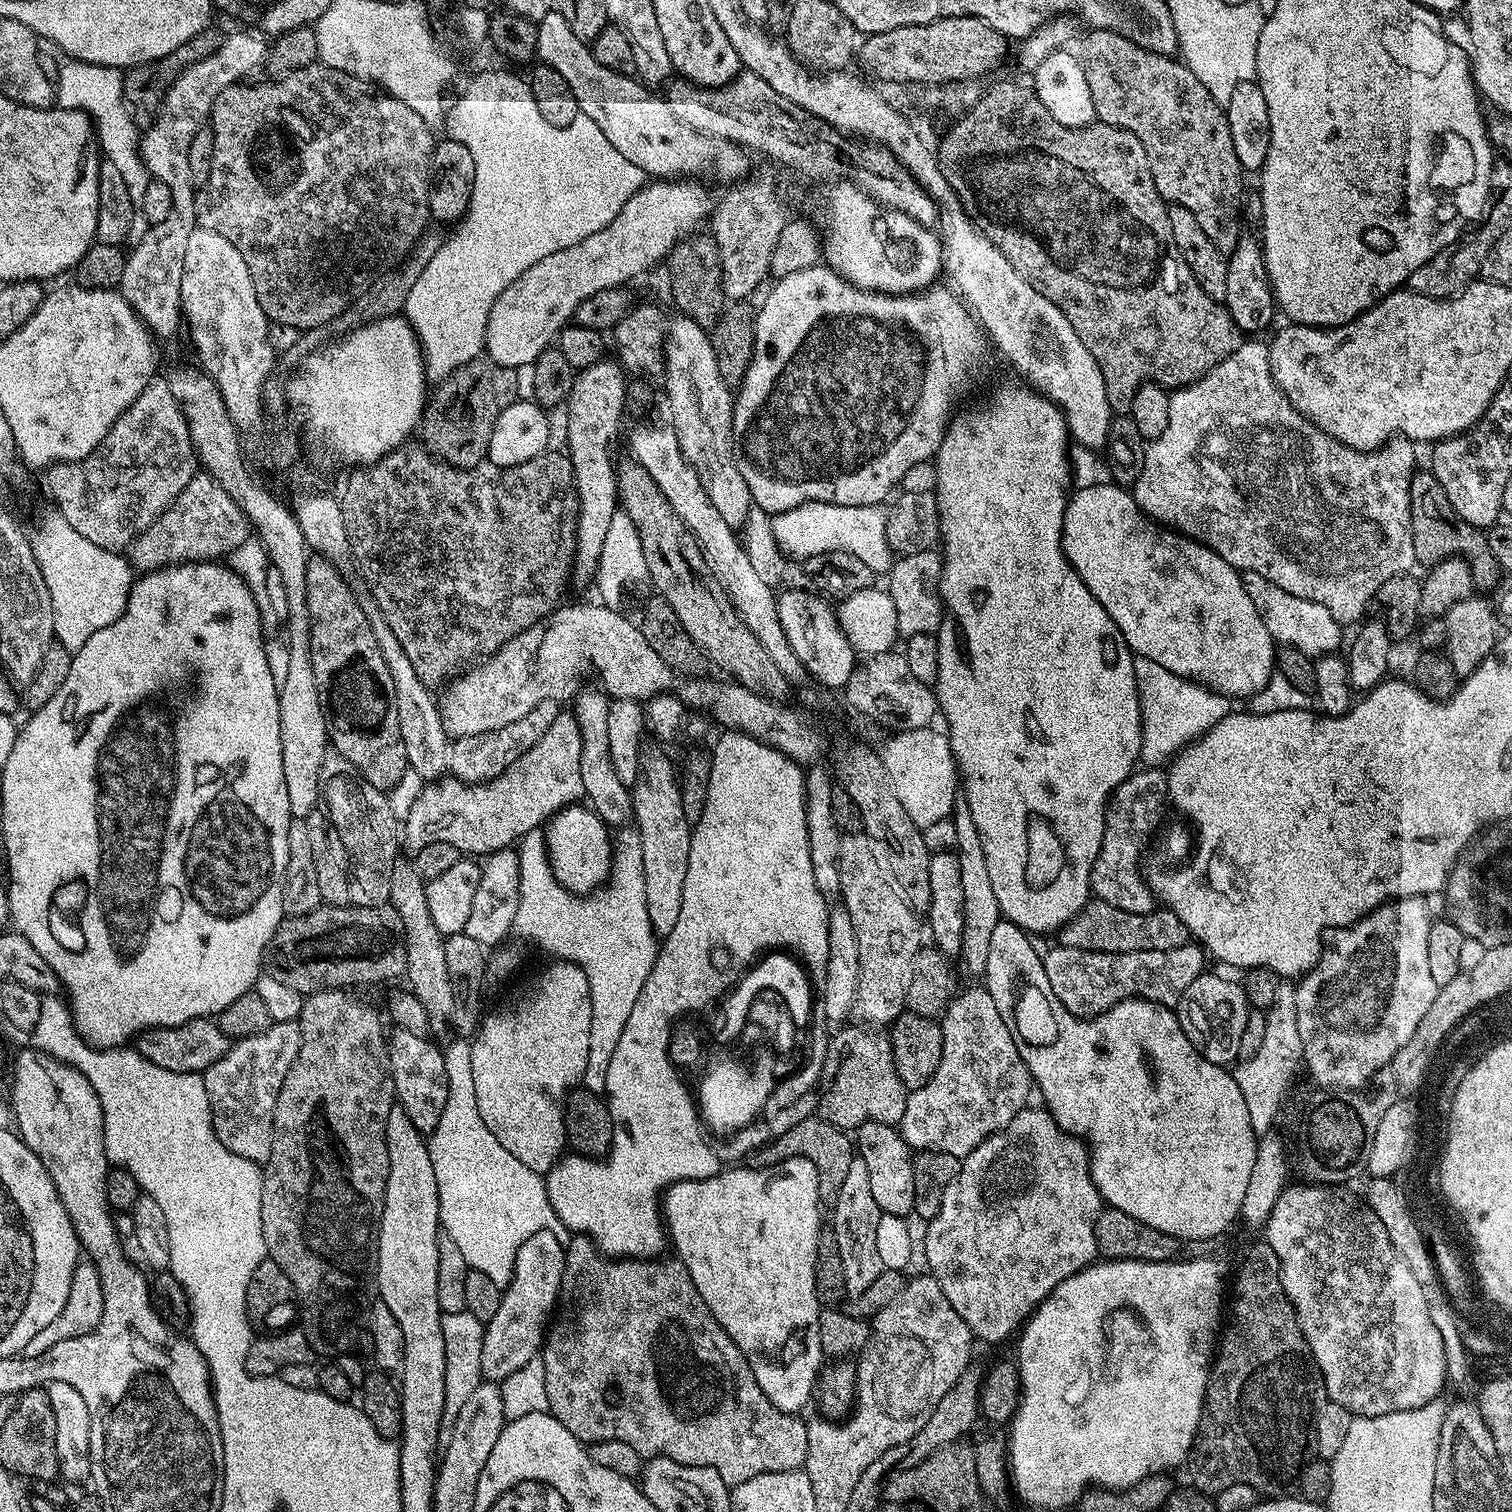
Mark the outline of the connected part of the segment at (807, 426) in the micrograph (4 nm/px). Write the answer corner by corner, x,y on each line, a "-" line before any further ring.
817,266
815,268
807,268
806,270
798,270
798,274
786,274
786,278
776,280
773,288
769,290
768,297
764,300
764,305
758,308
756,315
756,341
754,342
752,364
749,365
745,372
744,380
741,381
738,391
734,396
732,406
732,430
738,434
738,463
742,478
746,478
746,486
750,486
750,494
754,501
755,507
761,512
775,514
777,512
785,512
794,506
802,506
808,500
817,500
818,502
830,502
838,506
870,506
871,504
883,505
884,499
899,485
900,479
906,474
906,470
910,470
910,466
918,466
918,462
923,460
931,461
935,457
936,451
940,448
941,442
944,440
944,433
948,430
950,417
953,415
952,403
955,402
956,396
960,396
964,392
964,387
971,382
972,376
976,376
984,368
984,363
988,360
988,348
990,352
990,340
980,321
972,315
967,304
960,299
959,295
951,287
940,288
941,286
929,286
915,294
889,294
887,292
868,292
864,288
855,288
849,280
844,280
840,275
827,266

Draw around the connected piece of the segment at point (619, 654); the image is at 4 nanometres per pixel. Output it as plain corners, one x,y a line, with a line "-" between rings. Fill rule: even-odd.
565,603
557,607
556,611
547,617
546,622
534,624
522,630
522,634
507,640
491,656
461,671
438,696
440,717
449,737
473,736
490,730
502,730
502,726
510,726
510,722
518,722
518,718
526,718
526,714
530,714
530,710
534,710
534,706
542,702
571,701
576,693
581,691
585,683
583,682
584,675
592,667
604,679
603,687
617,700
630,698
643,701
657,693
667,693
672,688
674,669
660,657
658,650
654,650
654,646
650,646
650,642
646,642
644,633
633,621
631,624
622,613
615,612
612,609
615,607
607,603
595,603

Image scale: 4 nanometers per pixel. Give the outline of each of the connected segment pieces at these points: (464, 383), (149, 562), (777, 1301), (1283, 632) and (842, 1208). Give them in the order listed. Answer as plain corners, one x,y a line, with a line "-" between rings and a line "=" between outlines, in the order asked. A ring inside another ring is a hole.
477,358
454,369
427,401
418,425
419,435
424,435
424,447
437,460
444,460
453,468
473,468
480,463
488,455
490,434
494,434
498,414
502,414
506,406
515,404
521,395
520,380
516,376
519,376
517,369
495,364
487,358
=
200,470
188,483
186,490
182,490
179,498
168,507
167,512
155,524
149,526
141,536
137,536
130,549
130,563
133,569
145,573
155,572
157,568
184,565
189,562
212,562
217,558
227,557
249,538
250,523
246,514
238,508
233,498
226,494
226,490
214,477
=
799,1156
784,1160
781,1164
775,1164
769,1168
740,1168
744,1166
728,1166
719,1172
706,1175
701,1180
679,1180
676,1184
669,1184
662,1196
662,1215
666,1225
666,1231
670,1237
671,1247
676,1247
675,1255
688,1268
690,1278
694,1278
694,1286
698,1286
698,1294
710,1306
714,1318
734,1338
734,1346
742,1350
746,1362
750,1362
750,1370
754,1370
754,1378
758,1378
758,1386
762,1386
762,1394
778,1406
778,1410
791,1412
793,1414
803,1413
803,1408
807,1406
808,1399
813,1399
818,1388
818,1373
822,1368
822,1361
825,1359
822,1350
822,1342
818,1342
818,1318
822,1307
820,1300
816,1296
814,1286
814,1266
816,1265
816,1255
818,1254
818,1242
820,1241
820,1191
818,1190
818,1170
814,1162
=
1245,572
1242,577
1246,594
1250,594
1250,602
1254,602
1254,610
1258,610
1266,630
1277,645
1297,648
1302,654
1313,658
1327,656
1339,649
1336,647
1340,644
1342,626
1333,618
1330,610
1326,610
1326,606
1318,606
1318,602
1310,602
1294,594
1286,594
1286,590
1262,578
1262,574
=
859,1154
853,1155
850,1171
842,1181
842,1190
836,1196
834,1207
830,1226
838,1238
838,1254
842,1254
844,1286
849,1293
855,1294
866,1290
866,1286
886,1270
878,1254
878,1222
882,1213
878,1202
874,1202
874,1193
870,1191
866,1162
862,1162

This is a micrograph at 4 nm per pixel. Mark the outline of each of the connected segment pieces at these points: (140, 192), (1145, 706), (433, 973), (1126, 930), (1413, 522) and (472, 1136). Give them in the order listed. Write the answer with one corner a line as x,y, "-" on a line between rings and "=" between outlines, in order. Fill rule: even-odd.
75,58
65,61
60,68
60,77
57,75
54,80
56,104
61,108
86,112
91,116
103,159
114,162
115,168
122,173
122,178
130,190
133,204
142,205
147,194
150,173
144,157
140,154
141,129
136,129
130,105
124,99
124,77
121,69
107,68
101,64
91,64
=
1133,655
1136,693
1140,699
1140,721
1142,722
1142,742
1139,763
1144,766
1164,766
1185,748
1187,744
1200,739
1230,711
1229,697
1221,692
1212,692
1203,684
1187,680
1185,676
1150,662
1150,658
=
407,858
404,862
392,867
388,882
390,890
388,904
398,914
398,918
402,918
404,927
404,941
408,951
406,980
412,983
410,991
418,1001
422,1002
426,1018
429,1020
431,1035
437,1041
444,1039
447,1041
454,1014
454,990
450,986
450,974
446,974
445,936
438,930
438,926
434,926
434,918
430,918
424,889
426,881
418,874
415,863
=
1089,899
1082,910
1063,928
1059,929
1059,943
1065,948
1074,950
1094,950
1095,952
1141,952
1142,950
1174,950
1178,946
1189,943
1188,928
1178,918
1178,914
1169,912
1160,906
1155,910
1142,914
1130,914
1130,910
1118,910
1118,906
1110,906
1110,902
=
1431,470
1413,471
1410,482
1410,526
1412,527
1411,555
1423,566
1431,566
1459,556
1470,566
1473,585
1477,589
1495,589
1501,583
1502,576
1496,567
1494,554
1490,554
1488,537
1481,529
1470,526
1456,516
1456,511
1444,499
1444,491
1434,478
-
1500,580
1500,581
1499,581
-
1497,583
1497,584
1496,584
-
1496,584
1496,585
1495,585
=
464,1038
454,1040
447,1045
449,1048
443,1049
448,1079
446,1110
442,1110
442,1118
438,1118
438,1126
426,1143
434,1166
434,1182
438,1182
441,1229
447,1239
462,1250
462,1258
466,1258
471,1269
480,1264
484,1236
498,1232
500,1226
516,1226
516,1222
516,1230
520,1230
520,1220
526,1218
524,1214
546,1208
548,1191
541,1173
522,1166
522,1162
486,1130
486,1122
482,1122
482,1114
478,1114
478,1098
474,1098
471,1043

